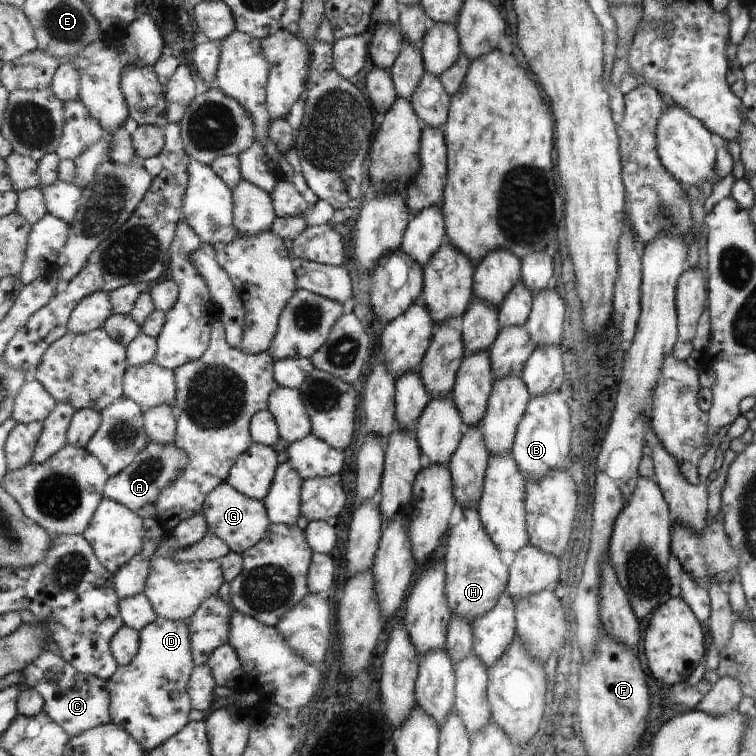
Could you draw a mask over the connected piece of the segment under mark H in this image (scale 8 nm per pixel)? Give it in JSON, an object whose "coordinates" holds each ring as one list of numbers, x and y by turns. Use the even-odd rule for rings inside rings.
{"coordinates":[[456,506,451,515,450,528,452,532,448,534,442,561,447,574,447,604,452,615,456,614,471,624,497,606,509,584,510,568,500,559,500,550,483,526,477,508]]}

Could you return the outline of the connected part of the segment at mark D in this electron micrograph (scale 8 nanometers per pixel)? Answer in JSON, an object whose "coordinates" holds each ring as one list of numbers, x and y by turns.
{"coordinates":[[160,617,141,633,141,640,141,652,137,660,128,667,121,667,115,678,109,682,109,690,113,697,111,712,116,725,123,727,145,750,152,752,191,725,194,706,189,684,198,665,193,650,191,620,180,621]]}

